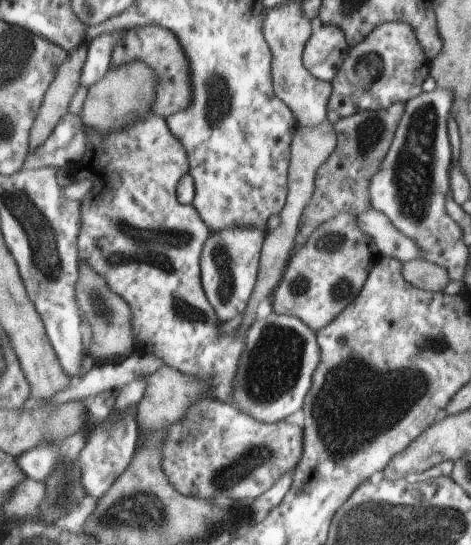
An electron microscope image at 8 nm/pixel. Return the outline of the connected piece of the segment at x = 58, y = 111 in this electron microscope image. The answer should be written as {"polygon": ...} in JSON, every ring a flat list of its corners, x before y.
{"polygon":[[89,44,70,54,69,60,61,68,33,127,30,155,48,143,60,122,70,113,70,104,80,88,88,60]]}

